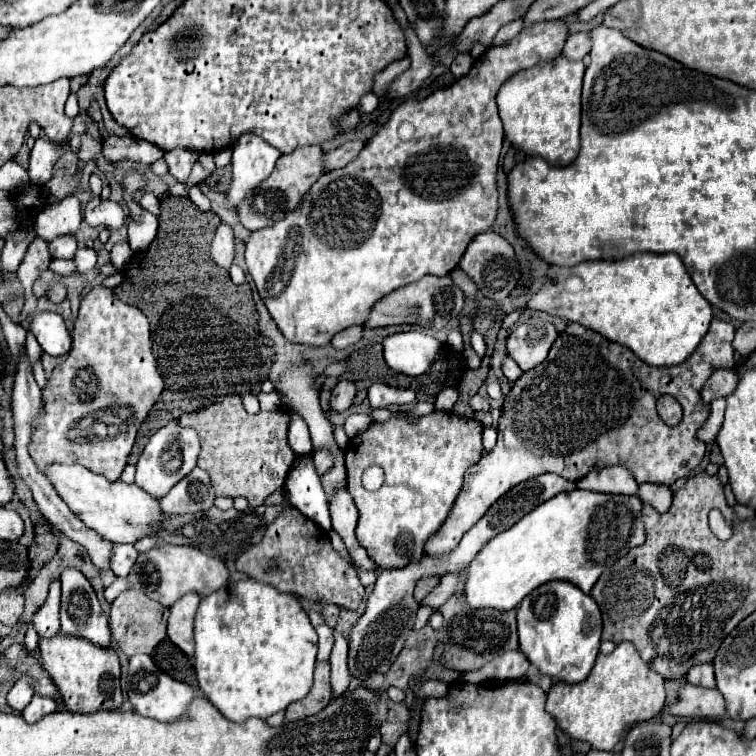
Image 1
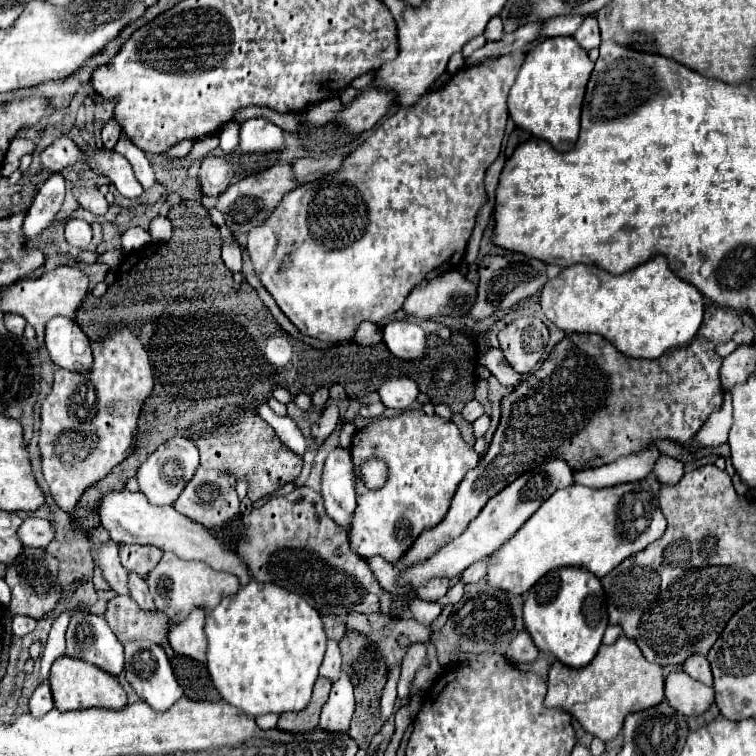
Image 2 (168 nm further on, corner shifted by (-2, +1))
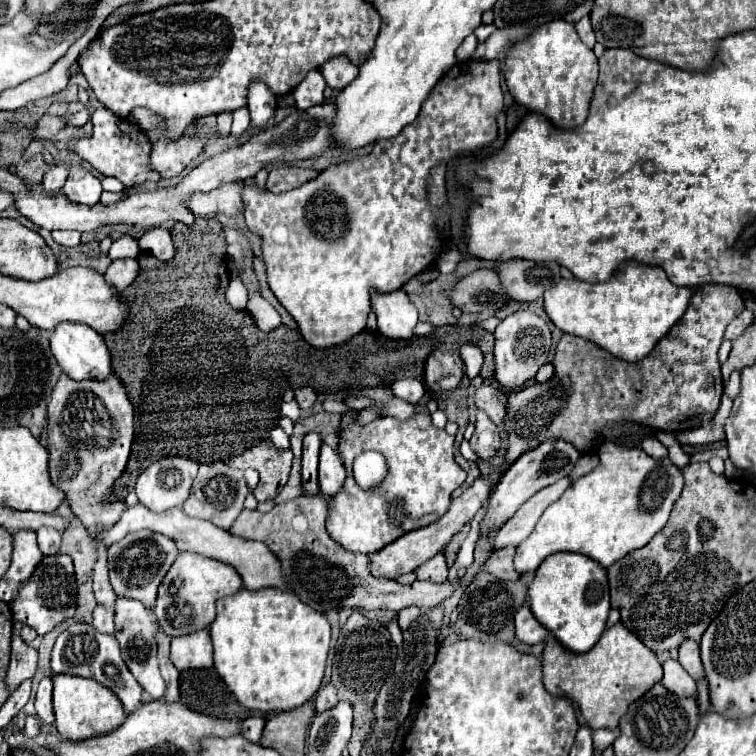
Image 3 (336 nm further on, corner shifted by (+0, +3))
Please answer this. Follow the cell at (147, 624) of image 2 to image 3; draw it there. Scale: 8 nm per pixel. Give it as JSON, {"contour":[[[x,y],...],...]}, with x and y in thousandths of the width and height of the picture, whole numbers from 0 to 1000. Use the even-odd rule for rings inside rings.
{"contour":[[[128,802],[126,810],[123,810],[123,823],[120,823],[128,833],[134,836],[142,836],[142,839],[149,839],[152,836],[152,810],[147,804],[139,804],[139,802]]]}

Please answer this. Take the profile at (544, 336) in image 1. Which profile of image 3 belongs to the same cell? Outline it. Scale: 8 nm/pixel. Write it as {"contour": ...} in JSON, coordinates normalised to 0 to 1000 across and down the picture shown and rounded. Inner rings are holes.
{"contour":[[[687,410],[673,415],[655,434],[655,503],[671,513],[684,513],[702,503],[713,484],[721,481],[729,460],[729,439],[718,421],[700,410]]]}

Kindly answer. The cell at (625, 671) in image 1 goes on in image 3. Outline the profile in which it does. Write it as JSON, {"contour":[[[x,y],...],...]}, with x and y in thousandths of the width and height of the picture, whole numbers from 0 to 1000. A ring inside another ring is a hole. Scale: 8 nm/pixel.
{"contour":[[[821,825],[803,831],[787,857],[766,868],[747,860],[734,844],[726,844],[718,860],[718,905],[724,915],[763,929],[766,939],[776,950],[779,960],[784,960],[784,966],[813,966],[829,934],[856,918],[861,907],[874,902],[874,894],[877,886],[866,865],[856,860],[853,852]]]}

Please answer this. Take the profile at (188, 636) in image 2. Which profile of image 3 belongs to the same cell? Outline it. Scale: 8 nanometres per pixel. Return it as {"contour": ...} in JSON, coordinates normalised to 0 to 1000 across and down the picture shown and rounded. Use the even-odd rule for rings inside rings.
{"contour":[[[266,831],[261,836],[229,844],[226,847],[226,870],[237,886],[279,884],[282,881],[282,857],[279,857],[276,833]]]}

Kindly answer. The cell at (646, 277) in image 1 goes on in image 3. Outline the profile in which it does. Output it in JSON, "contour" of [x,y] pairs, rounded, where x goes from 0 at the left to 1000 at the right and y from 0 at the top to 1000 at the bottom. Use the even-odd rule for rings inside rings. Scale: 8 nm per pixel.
{"contour":[[[829,347],[811,368],[792,376],[742,368],[721,384],[721,413],[729,426],[750,442],[771,444],[811,471],[840,479],[853,474],[864,458],[901,423],[917,386],[909,378],[885,373],[874,354]]]}

